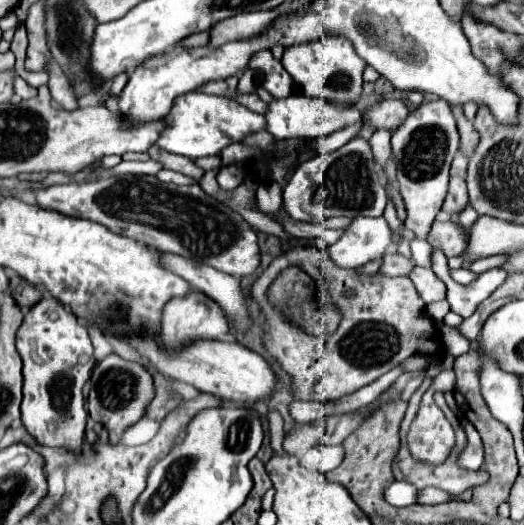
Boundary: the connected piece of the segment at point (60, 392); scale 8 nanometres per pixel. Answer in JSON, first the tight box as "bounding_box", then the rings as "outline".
{"bounding_box":[16,298,94,452],"outline":[[[42,298],[26,314],[16,334],[16,346],[24,362],[22,424],[42,446],[80,452],[86,444],[84,426],[88,418],[82,390],[94,368],[94,348],[86,324],[80,324],[56,298]]]}

